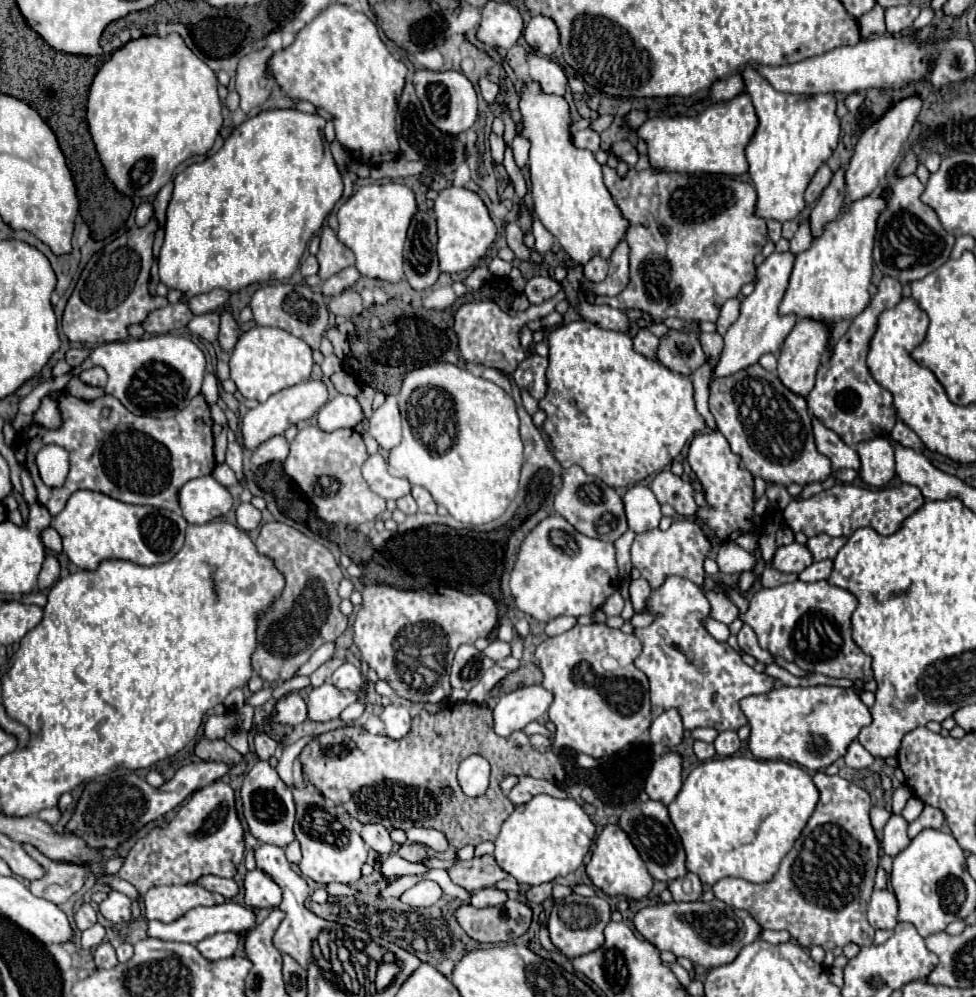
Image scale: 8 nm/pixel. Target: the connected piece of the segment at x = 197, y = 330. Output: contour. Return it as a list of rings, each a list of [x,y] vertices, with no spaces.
[[[203,313],[203,315],[195,315],[189,321],[189,331],[199,335],[203,341],[213,343],[219,335],[219,315],[217,313]]]

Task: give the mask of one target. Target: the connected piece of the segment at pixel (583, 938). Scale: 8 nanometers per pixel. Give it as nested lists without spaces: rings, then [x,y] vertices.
[[[571,893],[569,897],[555,901],[553,905],[549,921],[547,921],[549,937],[555,947],[559,947],[569,959],[573,959],[573,957],[591,953],[603,945],[603,929],[609,923],[609,917],[611,917],[611,909],[605,899],[581,897],[581,895]]]

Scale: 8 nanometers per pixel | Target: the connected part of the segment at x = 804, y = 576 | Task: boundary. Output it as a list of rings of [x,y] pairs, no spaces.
[[[825,559],[825,561],[815,561],[813,565],[809,565],[805,571],[799,573],[801,581],[821,581],[821,579],[829,579],[833,571],[833,561]]]

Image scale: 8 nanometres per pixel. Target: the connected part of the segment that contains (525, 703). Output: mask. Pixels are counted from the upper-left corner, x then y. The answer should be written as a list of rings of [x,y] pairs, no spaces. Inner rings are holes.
[[[541,685],[519,687],[511,693],[505,693],[493,709],[495,733],[509,737],[513,731],[521,731],[527,723],[537,721],[551,707],[551,693]]]

